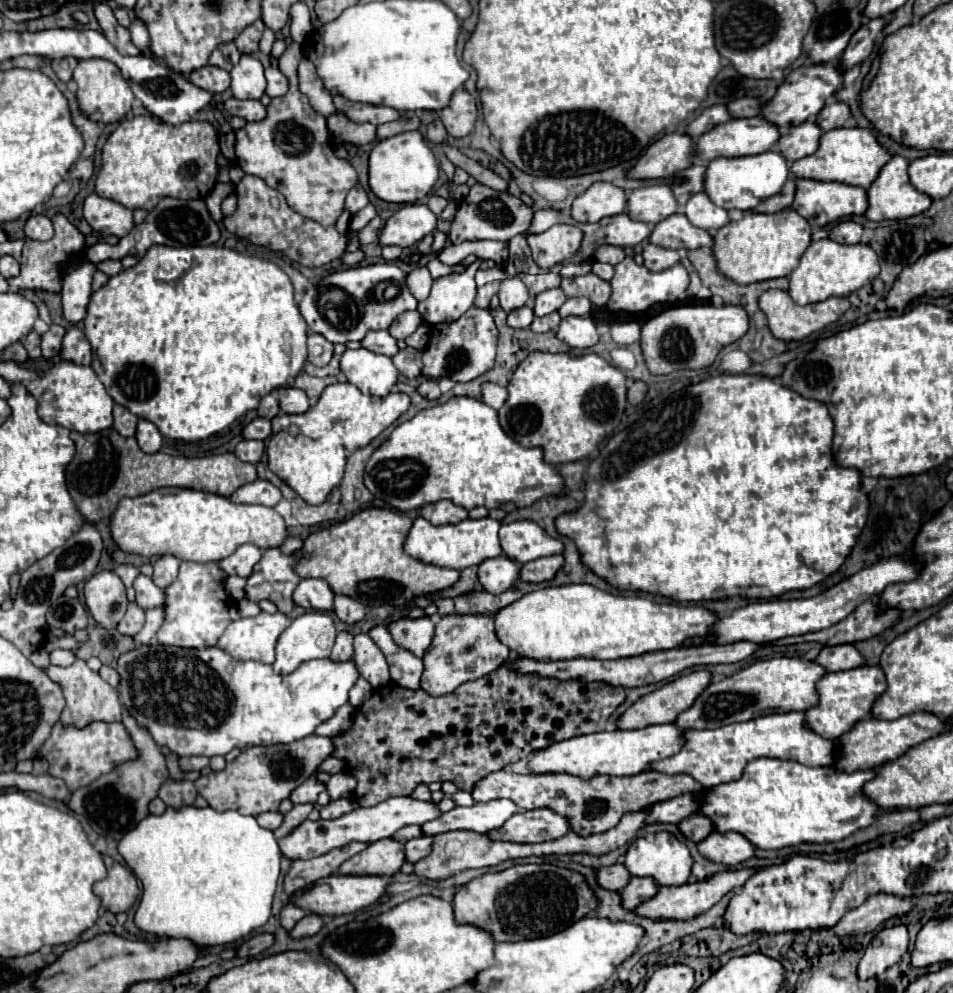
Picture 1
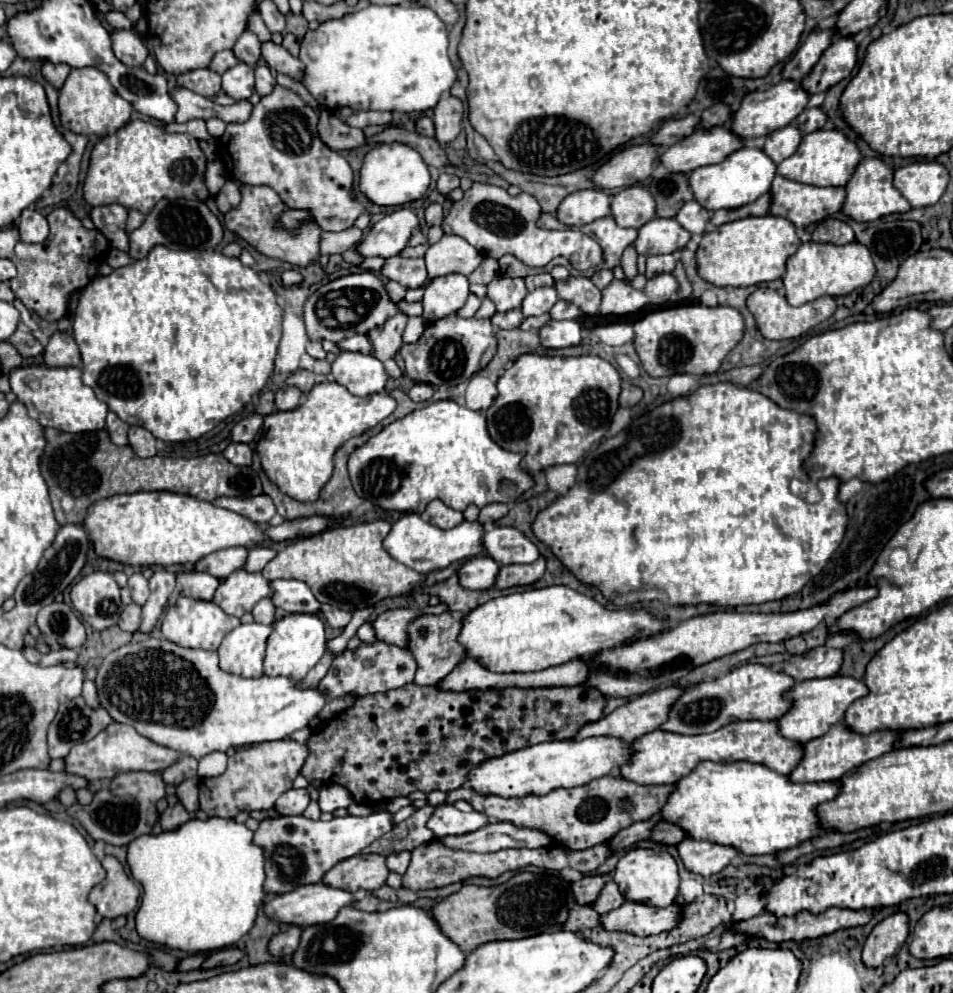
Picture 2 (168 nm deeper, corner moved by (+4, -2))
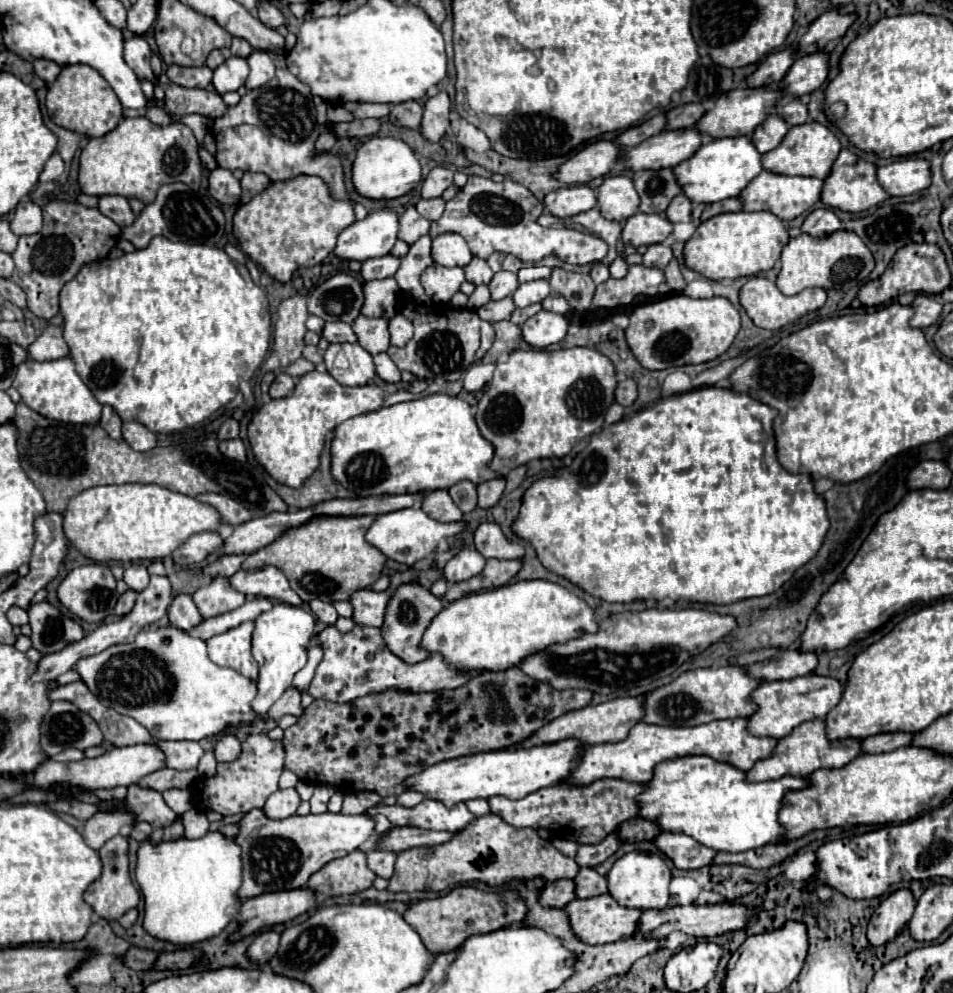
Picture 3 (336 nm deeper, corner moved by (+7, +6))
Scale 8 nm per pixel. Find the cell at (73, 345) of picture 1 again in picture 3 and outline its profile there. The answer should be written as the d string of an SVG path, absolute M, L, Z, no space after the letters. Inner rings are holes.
M49 325L27 349L29 357L35 361L53 361L69 355L69 347L63 339L63 329Z

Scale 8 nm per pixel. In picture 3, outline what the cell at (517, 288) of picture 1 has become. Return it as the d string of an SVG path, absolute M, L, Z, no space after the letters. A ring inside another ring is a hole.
M499 271L493 275L491 283L489 283L489 291L491 291L491 299L503 299L503 297L509 297L515 289L519 287L519 281L517 281L517 275L515 273L509 273L509 271Z

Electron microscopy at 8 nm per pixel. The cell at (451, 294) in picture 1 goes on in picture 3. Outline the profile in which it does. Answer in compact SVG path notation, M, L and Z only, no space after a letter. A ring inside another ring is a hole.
M437 263L427 267L421 275L421 285L435 303L449 303L463 281L465 275L461 267L443 267Z

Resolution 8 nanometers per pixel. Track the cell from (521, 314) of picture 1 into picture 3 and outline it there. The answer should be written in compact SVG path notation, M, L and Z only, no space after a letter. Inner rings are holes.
M505 297L505 299L499 299L499 301L489 301L489 303L485 303L483 307L477 309L477 315L479 315L483 321L497 323L497 321L509 319L511 313L513 313L513 309L515 309L513 299L511 299L511 297Z

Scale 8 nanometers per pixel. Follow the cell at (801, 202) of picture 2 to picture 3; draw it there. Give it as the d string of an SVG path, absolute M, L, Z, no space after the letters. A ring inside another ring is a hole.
M765 171L761 173L761 177L757 177L757 181L753 181L753 185L749 185L749 189L745 189L745 193L741 193L739 199L745 211L769 211L777 215L781 221L791 221L801 213L811 211L813 205L819 203L821 185L823 181L815 177L787 177L787 175Z

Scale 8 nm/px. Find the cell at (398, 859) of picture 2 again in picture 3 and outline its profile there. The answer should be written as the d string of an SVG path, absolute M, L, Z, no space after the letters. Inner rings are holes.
M369 851L367 853L367 865L369 869L383 879L389 879L393 875L393 865L395 865L397 855L389 851Z

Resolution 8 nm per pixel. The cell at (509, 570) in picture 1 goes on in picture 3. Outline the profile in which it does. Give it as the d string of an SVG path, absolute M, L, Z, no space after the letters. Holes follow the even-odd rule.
M461 549L445 567L443 577L449 583L459 583L475 577L485 567L485 557L475 549Z

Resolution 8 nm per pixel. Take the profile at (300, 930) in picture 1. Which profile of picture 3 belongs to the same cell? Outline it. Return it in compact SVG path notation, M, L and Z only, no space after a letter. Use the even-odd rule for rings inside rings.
M263 931L259 933L247 949L247 957L259 965L267 963L279 949L279 933Z

